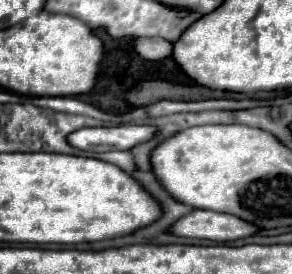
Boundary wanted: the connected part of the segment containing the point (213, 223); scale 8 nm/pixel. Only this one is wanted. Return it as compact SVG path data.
M193 210L193 212L185 214L183 218L179 218L169 228L169 234L173 234L173 236L203 238L203 240L211 240L211 242L239 240L253 232L257 232L257 228L243 224L243 220L237 220L237 216L217 214L211 210Z

